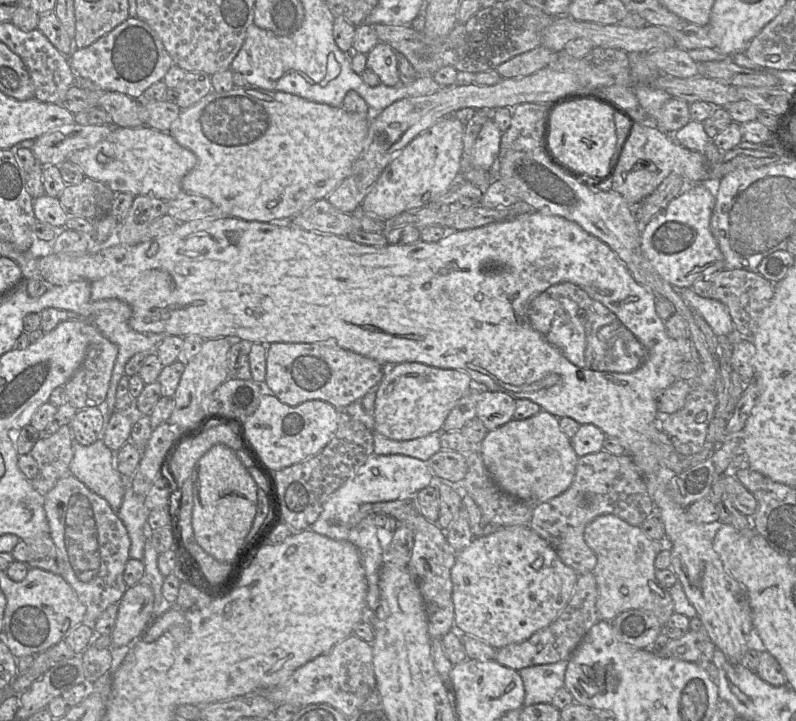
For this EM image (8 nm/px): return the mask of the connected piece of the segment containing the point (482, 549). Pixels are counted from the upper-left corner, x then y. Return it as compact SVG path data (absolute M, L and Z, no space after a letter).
M511 526L474 538L462 551L451 569L454 627L461 635L474 636L499 650L530 638L552 623L571 598L579 574L564 564L556 551L527 526Z

